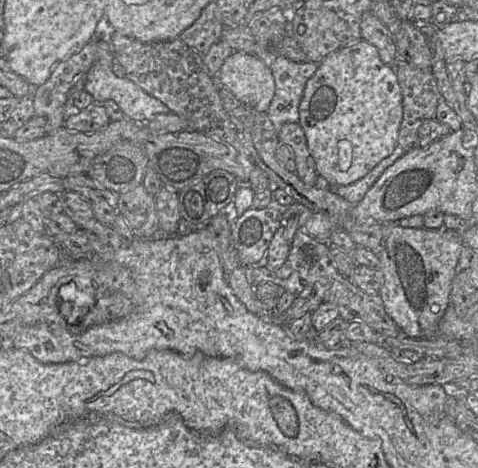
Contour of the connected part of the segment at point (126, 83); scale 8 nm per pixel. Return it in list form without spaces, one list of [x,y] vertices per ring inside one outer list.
[[[98,62],[87,72],[84,90],[93,96],[95,103],[113,100],[131,121],[148,122],[157,114],[171,112],[127,77],[117,77],[110,67]]]

